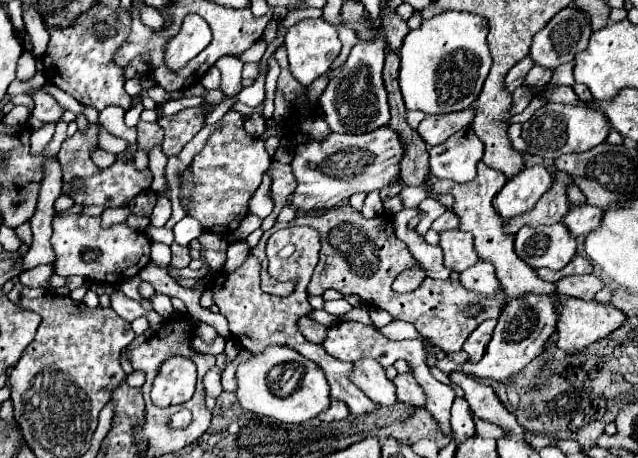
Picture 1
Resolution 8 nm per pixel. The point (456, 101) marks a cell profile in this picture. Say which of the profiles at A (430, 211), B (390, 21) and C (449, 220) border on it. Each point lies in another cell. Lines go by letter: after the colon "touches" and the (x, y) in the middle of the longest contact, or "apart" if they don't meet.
A: apart
B: touches (402, 41)
C: apart

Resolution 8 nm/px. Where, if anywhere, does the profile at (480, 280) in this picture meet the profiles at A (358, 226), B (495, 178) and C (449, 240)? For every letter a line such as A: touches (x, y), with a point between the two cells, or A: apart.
A: touches (478, 292)
B: touches (494, 269)
C: touches (469, 266)

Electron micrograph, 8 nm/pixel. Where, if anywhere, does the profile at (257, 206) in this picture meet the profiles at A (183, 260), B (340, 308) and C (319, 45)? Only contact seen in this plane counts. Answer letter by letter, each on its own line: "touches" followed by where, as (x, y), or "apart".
A: apart
B: apart
C: apart

